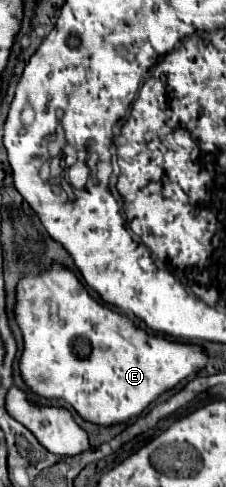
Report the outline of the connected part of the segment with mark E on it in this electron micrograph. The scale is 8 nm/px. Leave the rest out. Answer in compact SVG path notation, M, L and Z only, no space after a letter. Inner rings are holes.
M52 266L40 276L22 278L18 284L16 298L16 320L24 336L20 372L30 392L66 402L82 418L94 424L110 426L138 416L162 392L176 386L180 380L198 372L198 368L206 364L206 354L200 346L176 342L166 338L168 335L148 332L136 326L134 322L130 322L128 316L98 304L78 282L78 278L74 274L64 272L62 268Z

